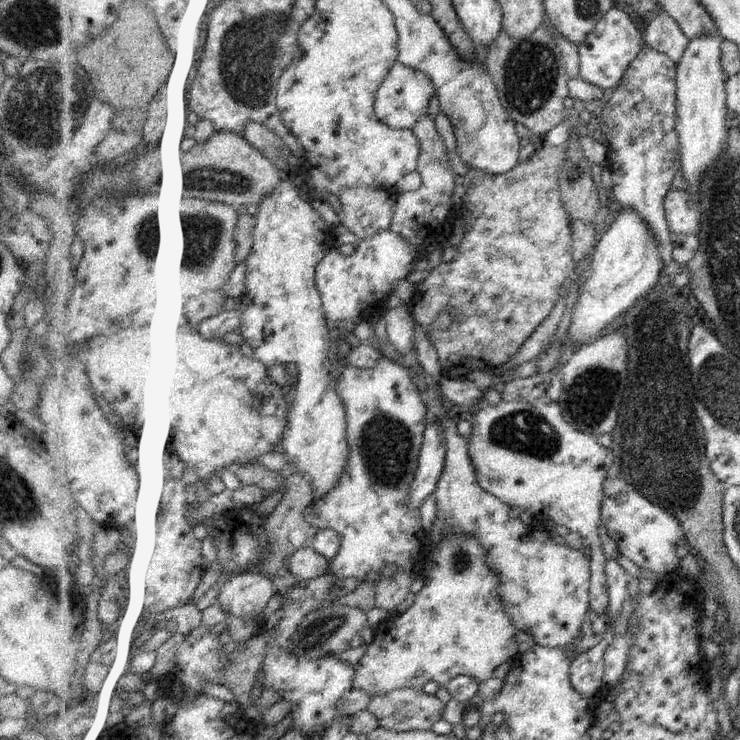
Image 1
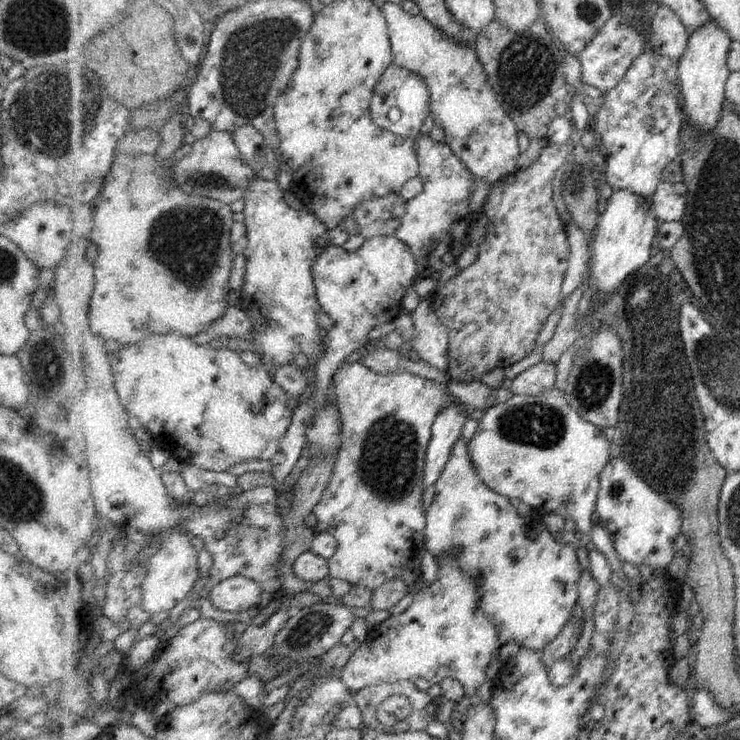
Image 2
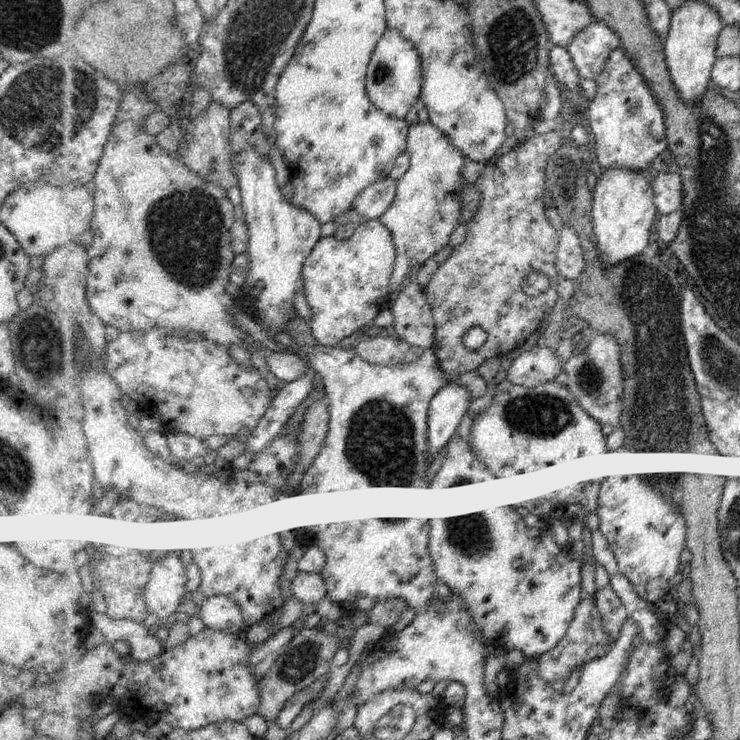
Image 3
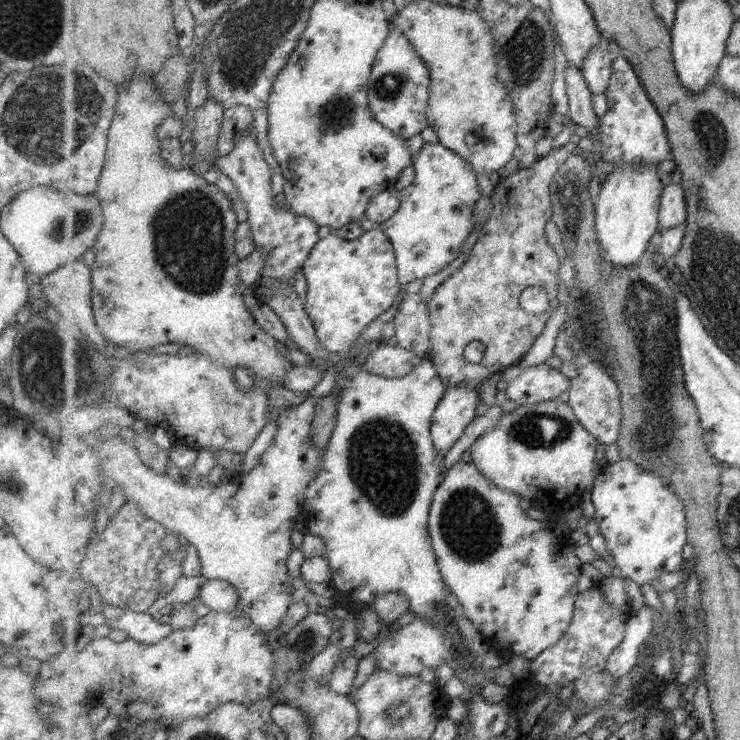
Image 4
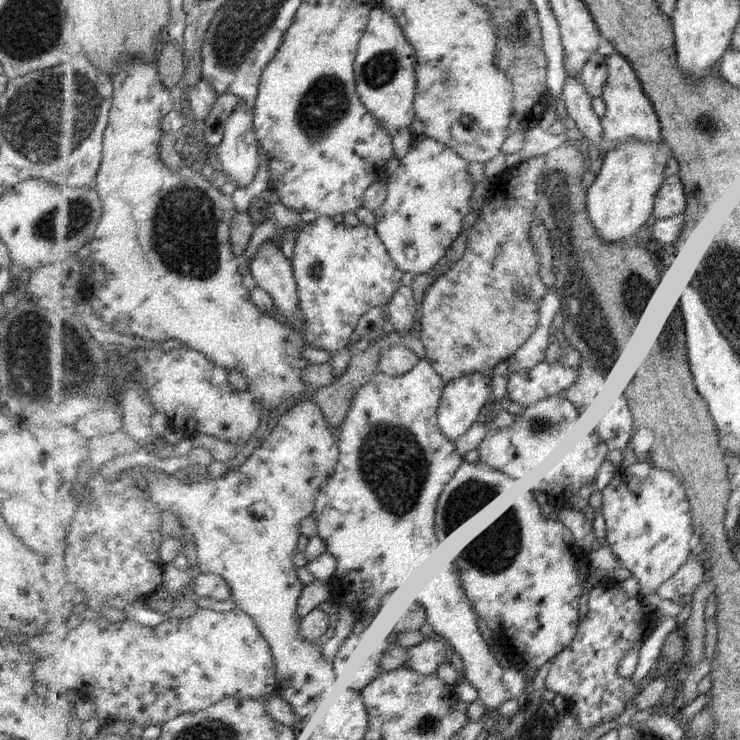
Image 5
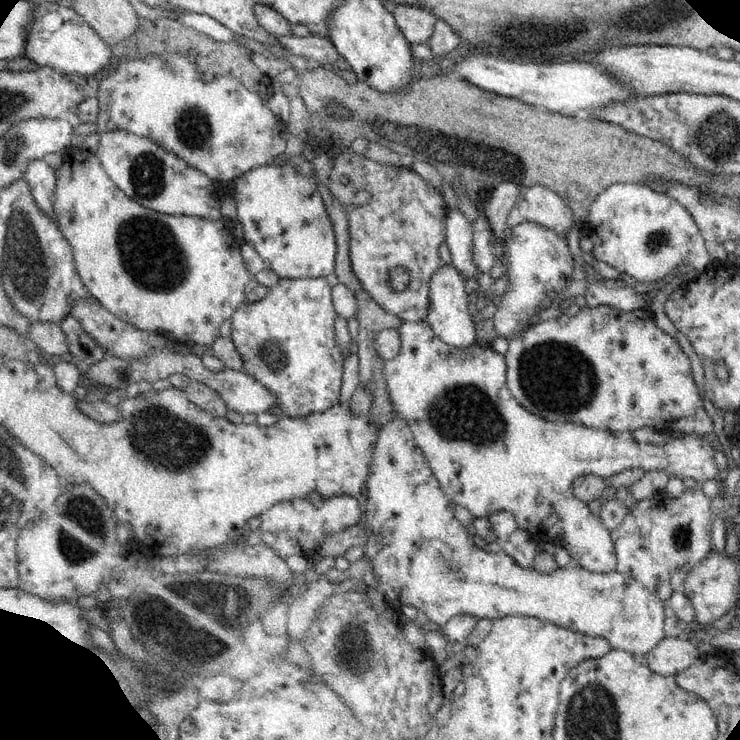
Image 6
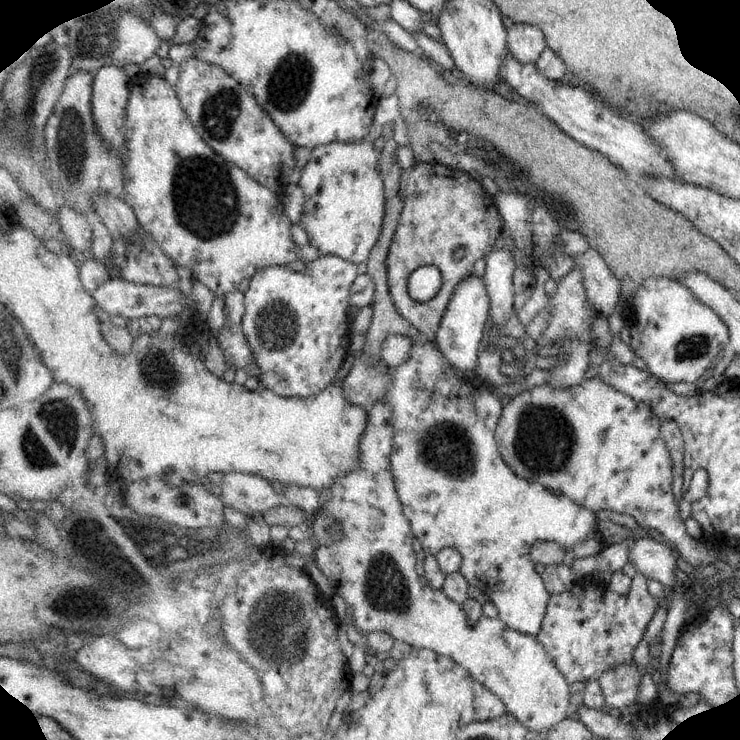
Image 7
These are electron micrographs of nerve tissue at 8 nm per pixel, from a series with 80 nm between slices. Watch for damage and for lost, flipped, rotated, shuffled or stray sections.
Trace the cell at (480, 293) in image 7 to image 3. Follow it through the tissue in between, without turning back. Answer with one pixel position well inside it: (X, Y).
(449, 407)

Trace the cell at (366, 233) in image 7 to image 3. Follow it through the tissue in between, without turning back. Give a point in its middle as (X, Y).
(427, 209)

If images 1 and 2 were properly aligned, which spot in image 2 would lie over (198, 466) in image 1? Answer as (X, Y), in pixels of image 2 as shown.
(201, 473)

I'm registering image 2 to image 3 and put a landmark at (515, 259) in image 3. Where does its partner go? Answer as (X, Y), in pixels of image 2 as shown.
(530, 275)

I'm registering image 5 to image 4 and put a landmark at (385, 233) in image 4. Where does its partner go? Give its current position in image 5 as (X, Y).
(371, 223)

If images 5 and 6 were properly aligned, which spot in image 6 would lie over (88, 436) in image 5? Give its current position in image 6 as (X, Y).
(282, 637)

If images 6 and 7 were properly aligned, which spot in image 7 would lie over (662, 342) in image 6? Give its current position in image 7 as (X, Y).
(657, 440)

